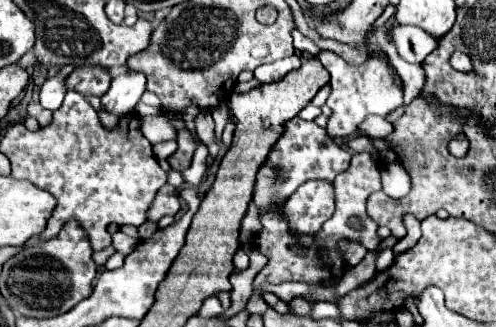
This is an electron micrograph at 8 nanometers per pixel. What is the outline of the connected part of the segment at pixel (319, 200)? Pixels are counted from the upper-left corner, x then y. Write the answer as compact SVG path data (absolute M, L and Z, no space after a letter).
M306 181L284 203L284 221L292 233L312 235L334 213L334 191L328 181Z

